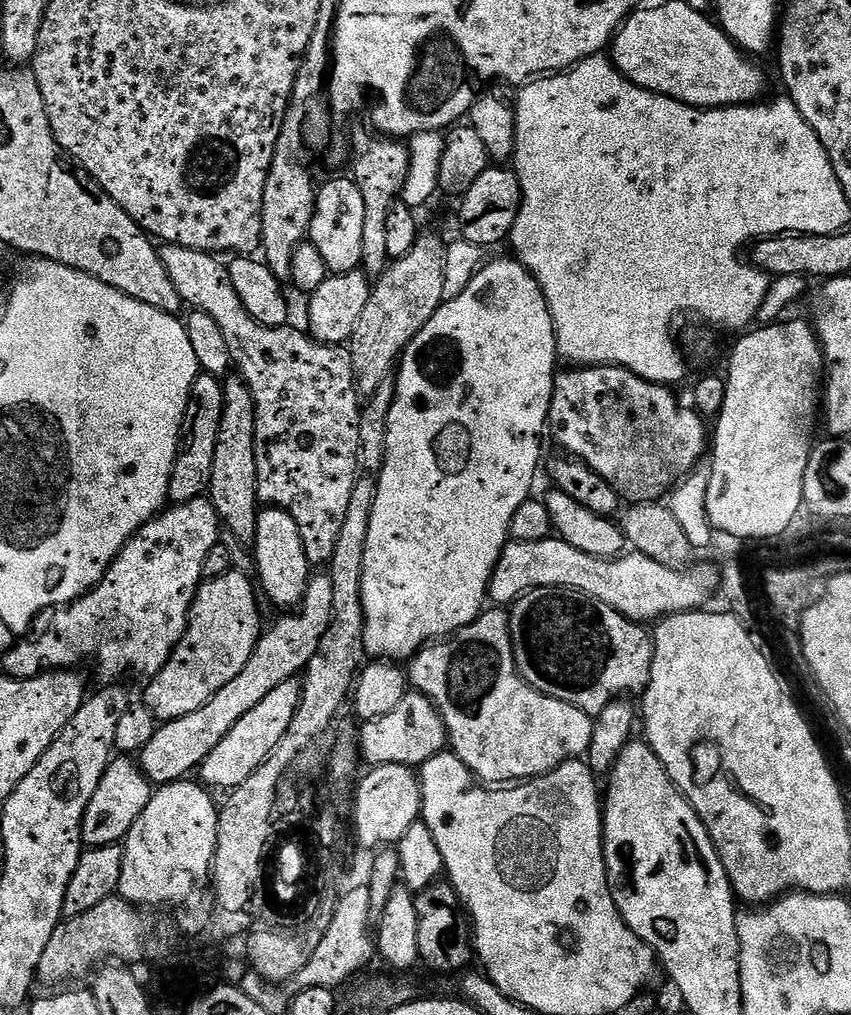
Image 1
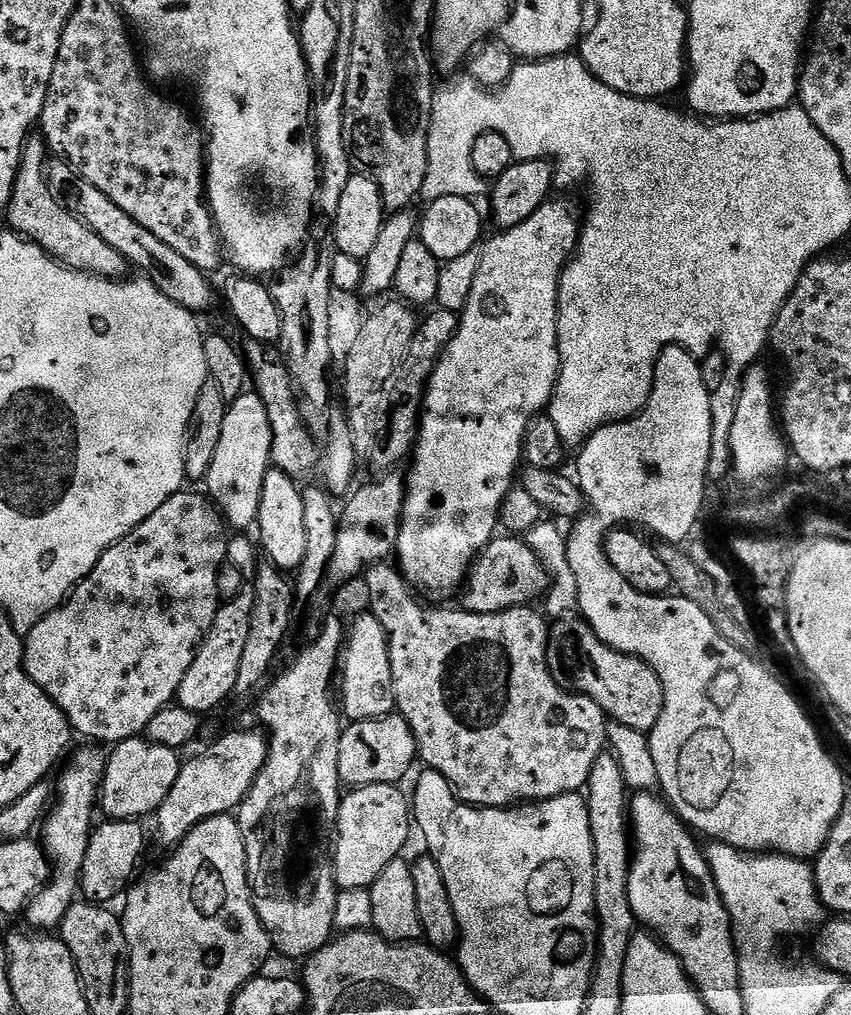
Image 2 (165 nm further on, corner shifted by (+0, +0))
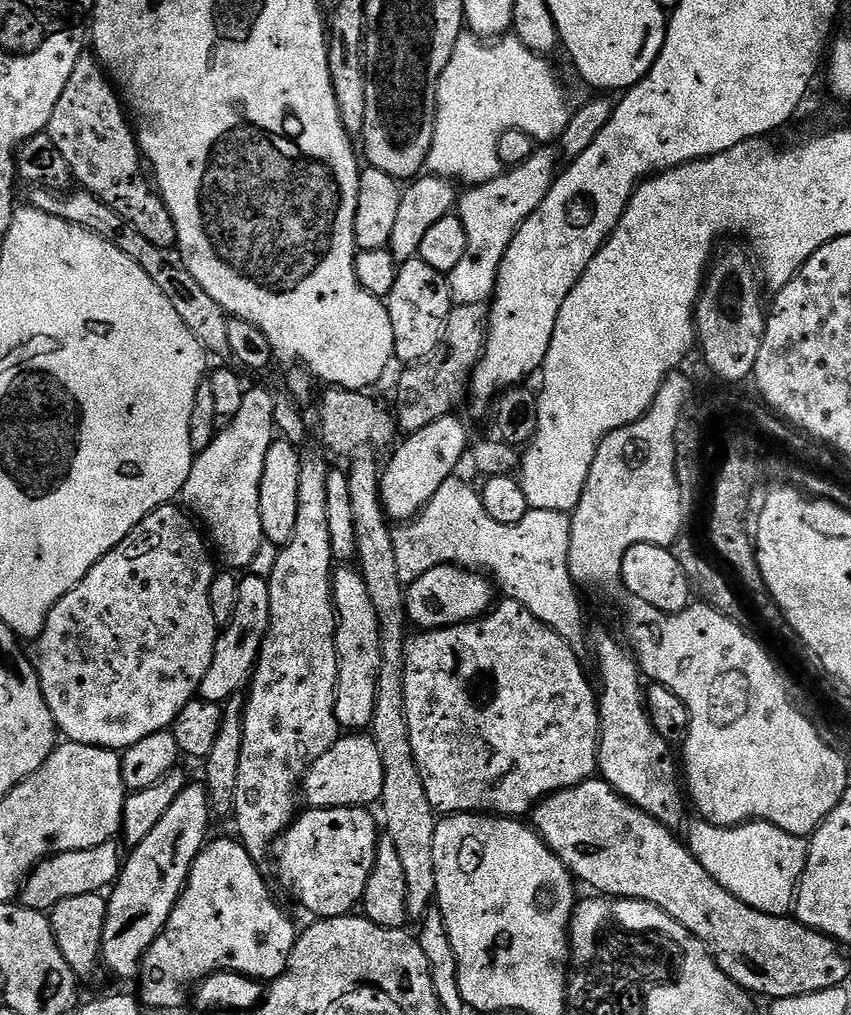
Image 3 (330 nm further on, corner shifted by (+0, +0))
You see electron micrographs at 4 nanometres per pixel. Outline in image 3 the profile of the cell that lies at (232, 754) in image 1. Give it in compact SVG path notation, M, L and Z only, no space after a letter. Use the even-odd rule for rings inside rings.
M189 783L187 788L174 798L170 810L162 814L158 826L146 834L146 838L137 848L131 849L132 857L123 861L120 876L115 884L111 885L107 893L108 917L104 927L104 942L101 948L102 962L116 976L135 977L140 971L144 955L150 950L150 946L162 934L178 898L184 892L184 883L192 869L192 864L198 858L198 854L204 849L208 832L208 819L213 819L214 813L210 807L208 789L203 783Z

